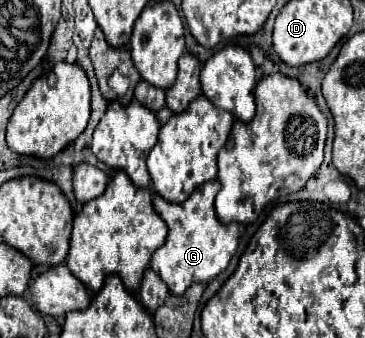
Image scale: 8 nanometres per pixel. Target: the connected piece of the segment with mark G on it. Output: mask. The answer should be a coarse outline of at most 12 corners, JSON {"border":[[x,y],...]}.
{"border":[[219,180],[183,204],[153,196],[169,226],[151,268],[181,296],[207,284],[237,250],[239,224],[221,224]]}

